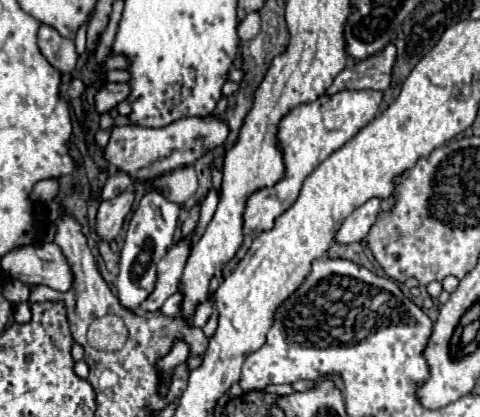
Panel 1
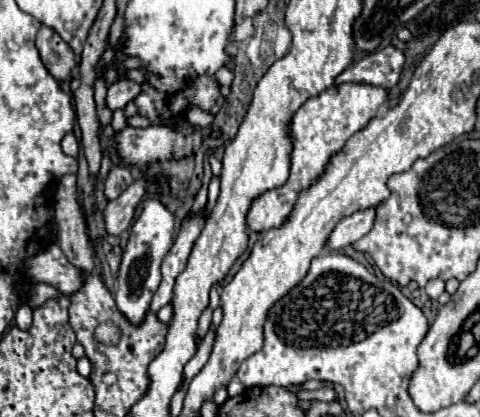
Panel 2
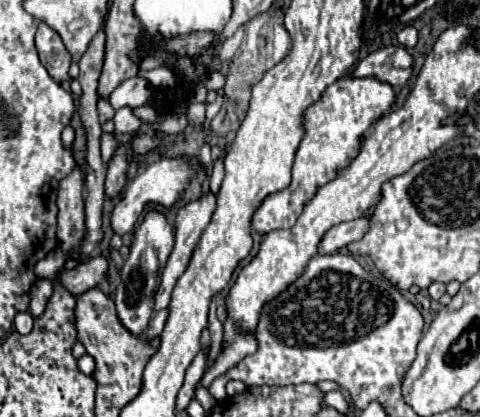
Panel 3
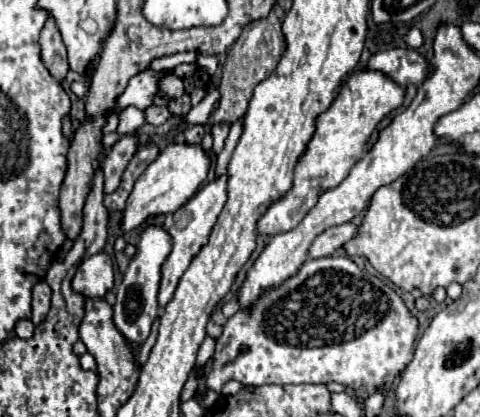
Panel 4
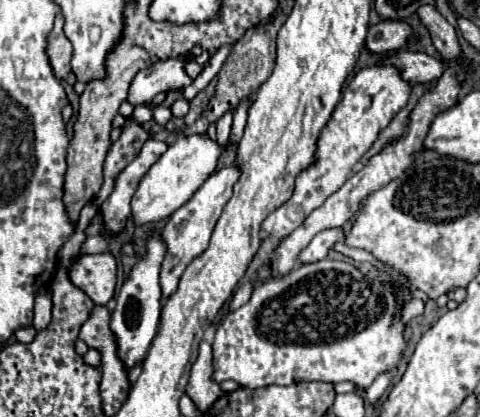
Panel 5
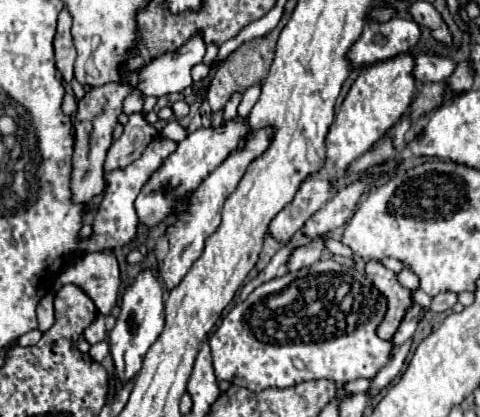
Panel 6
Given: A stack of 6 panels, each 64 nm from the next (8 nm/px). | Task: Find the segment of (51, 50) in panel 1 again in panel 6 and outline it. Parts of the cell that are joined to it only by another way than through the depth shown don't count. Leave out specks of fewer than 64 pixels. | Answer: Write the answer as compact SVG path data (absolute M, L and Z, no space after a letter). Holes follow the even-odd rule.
M64 8L58 16L58 30L56 30L56 38L54 38L54 54L56 54L56 68L60 70L60 74L66 82L72 82L74 62L76 62L76 48L74 48L70 28L72 28L72 16L68 16L68 10Z

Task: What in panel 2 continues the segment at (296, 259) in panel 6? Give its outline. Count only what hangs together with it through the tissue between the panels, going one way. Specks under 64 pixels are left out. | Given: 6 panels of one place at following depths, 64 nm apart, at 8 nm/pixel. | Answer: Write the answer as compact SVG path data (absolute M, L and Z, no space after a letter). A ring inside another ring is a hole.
M368 208L368 210L360 210L352 216L340 220L336 224L336 228L330 232L326 246L330 250L340 250L340 248L346 248L352 242L360 240L364 234L368 234L372 230L374 216L376 216L376 208Z

